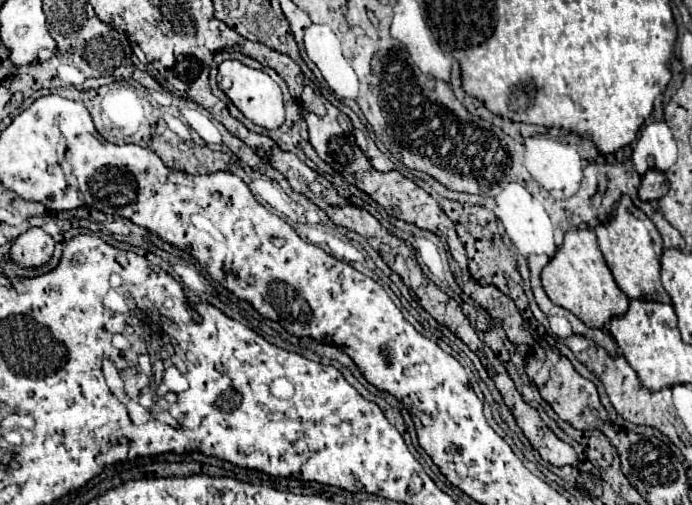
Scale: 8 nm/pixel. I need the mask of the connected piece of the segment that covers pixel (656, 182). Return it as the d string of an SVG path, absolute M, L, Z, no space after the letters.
M648 169L642 175L642 183L640 183L638 193L640 193L642 201L658 201L666 195L666 189L670 189L666 175L658 169Z

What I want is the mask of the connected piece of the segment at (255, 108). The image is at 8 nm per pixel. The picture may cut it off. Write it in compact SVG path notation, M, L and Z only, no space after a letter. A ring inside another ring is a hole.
M222 61L218 71L218 85L226 93L226 97L256 125L266 129L278 129L284 123L282 91L268 73L252 69L240 61Z

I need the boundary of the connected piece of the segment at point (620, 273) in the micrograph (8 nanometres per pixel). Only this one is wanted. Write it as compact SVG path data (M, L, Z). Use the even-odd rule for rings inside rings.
M628 195L620 197L616 205L616 215L596 227L596 237L618 287L628 295L628 299L650 299L670 303L670 297L660 283L662 237L656 231L654 223L630 201Z

